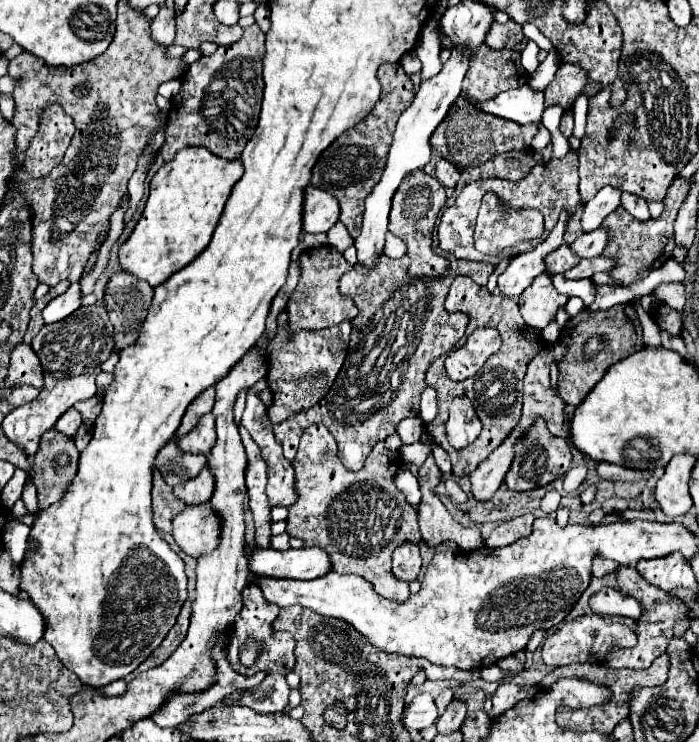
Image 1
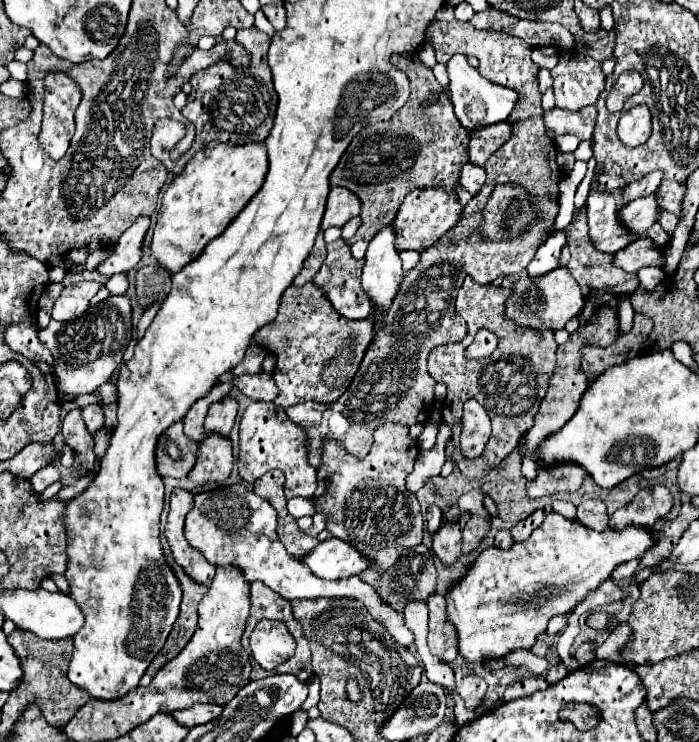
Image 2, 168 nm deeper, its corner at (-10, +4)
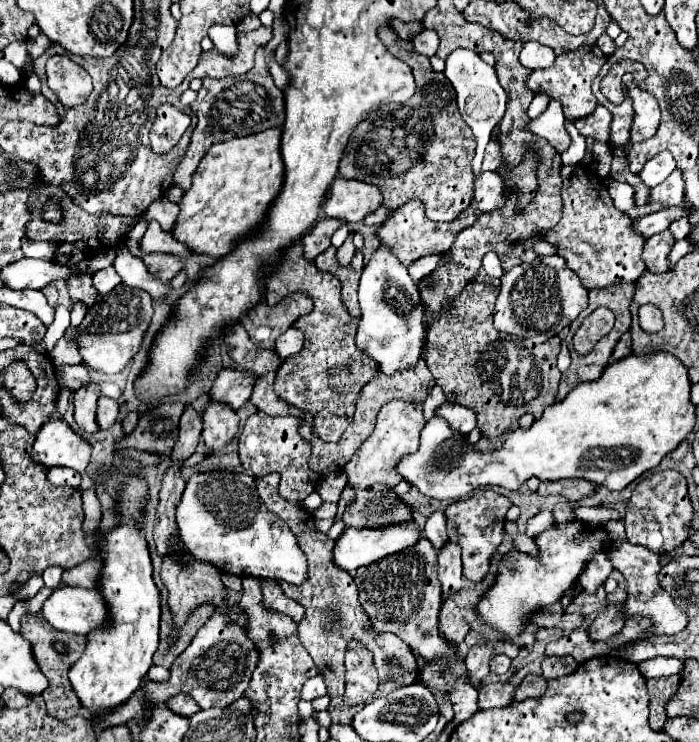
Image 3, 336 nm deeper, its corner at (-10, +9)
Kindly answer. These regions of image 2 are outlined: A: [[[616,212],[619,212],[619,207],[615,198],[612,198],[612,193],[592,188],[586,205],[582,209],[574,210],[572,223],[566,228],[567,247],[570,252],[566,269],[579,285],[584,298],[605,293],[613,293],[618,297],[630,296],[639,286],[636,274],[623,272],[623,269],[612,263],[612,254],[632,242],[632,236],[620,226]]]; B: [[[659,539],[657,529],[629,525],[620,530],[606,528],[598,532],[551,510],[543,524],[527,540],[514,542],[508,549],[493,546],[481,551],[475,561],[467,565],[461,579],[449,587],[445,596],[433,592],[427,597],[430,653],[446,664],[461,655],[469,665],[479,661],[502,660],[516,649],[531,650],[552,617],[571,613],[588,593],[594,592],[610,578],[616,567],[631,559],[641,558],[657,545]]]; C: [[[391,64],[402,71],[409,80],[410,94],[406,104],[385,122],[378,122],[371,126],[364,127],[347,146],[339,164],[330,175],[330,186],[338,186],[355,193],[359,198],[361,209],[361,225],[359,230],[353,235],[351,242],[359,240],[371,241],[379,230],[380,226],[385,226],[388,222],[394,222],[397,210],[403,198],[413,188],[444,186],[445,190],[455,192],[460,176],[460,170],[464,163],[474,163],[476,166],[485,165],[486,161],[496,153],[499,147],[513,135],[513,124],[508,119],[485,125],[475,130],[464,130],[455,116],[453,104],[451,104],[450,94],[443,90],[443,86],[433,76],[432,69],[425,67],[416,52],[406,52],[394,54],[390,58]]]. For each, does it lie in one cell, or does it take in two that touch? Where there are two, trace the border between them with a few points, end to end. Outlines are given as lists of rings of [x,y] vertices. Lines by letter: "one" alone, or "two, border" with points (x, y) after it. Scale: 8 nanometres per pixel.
A: two, border (585, 206), (588, 239), (597, 250), (611, 254)
B: two, border (445, 596), (444, 619), (454, 629), (455, 647), (458, 654)
C: two, border (468, 130), (466, 154), (469, 161)

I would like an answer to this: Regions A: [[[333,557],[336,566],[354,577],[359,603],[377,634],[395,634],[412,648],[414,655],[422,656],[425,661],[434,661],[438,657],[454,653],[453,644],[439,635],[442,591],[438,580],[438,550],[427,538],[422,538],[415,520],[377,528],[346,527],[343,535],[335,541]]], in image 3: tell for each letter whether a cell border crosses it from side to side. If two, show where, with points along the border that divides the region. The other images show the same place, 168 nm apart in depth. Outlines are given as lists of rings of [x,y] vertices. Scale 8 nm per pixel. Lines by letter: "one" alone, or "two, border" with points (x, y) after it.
A: two, border (421, 536), (416, 543), (394, 553), (384, 555), (370, 563), (360, 565), (350, 573)

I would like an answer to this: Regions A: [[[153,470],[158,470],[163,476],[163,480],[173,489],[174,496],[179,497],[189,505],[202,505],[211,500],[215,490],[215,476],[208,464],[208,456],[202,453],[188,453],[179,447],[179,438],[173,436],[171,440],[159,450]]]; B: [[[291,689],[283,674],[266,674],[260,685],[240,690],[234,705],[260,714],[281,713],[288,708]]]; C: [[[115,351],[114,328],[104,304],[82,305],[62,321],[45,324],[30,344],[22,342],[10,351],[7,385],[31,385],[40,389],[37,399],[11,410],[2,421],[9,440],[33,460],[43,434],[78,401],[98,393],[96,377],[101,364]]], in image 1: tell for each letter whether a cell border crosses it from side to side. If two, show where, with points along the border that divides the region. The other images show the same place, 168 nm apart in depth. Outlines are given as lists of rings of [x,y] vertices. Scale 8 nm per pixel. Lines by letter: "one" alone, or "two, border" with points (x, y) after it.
A: two, border (207, 464), (195, 476), (171, 487)
B: one
C: two, border (30, 343), (42, 369), (43, 378), (40, 390)

